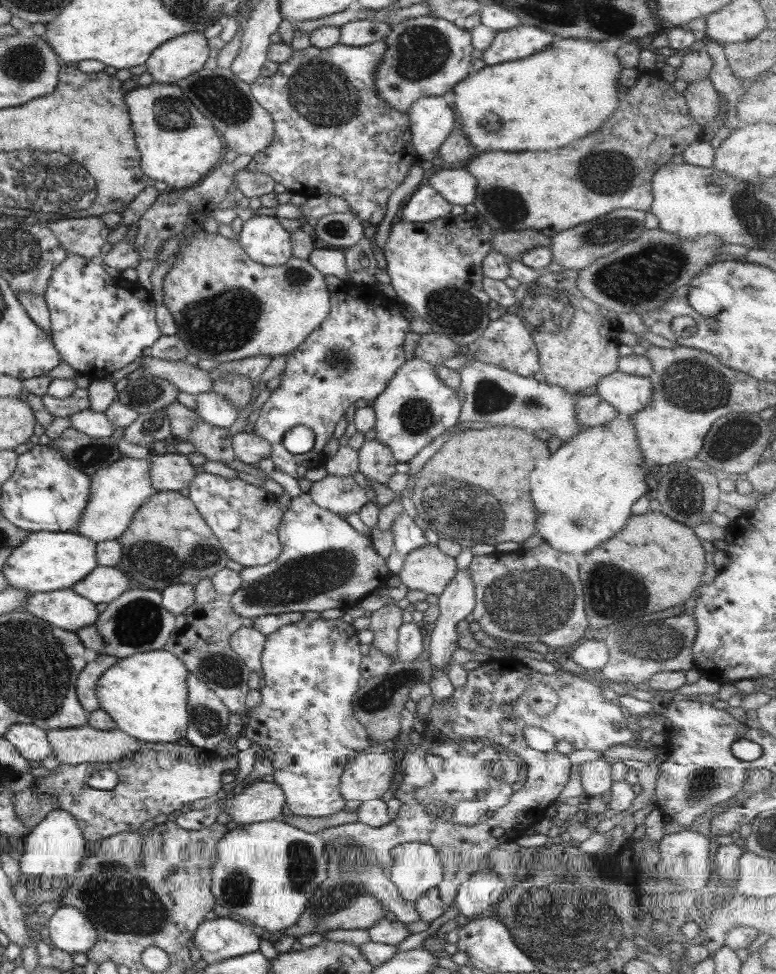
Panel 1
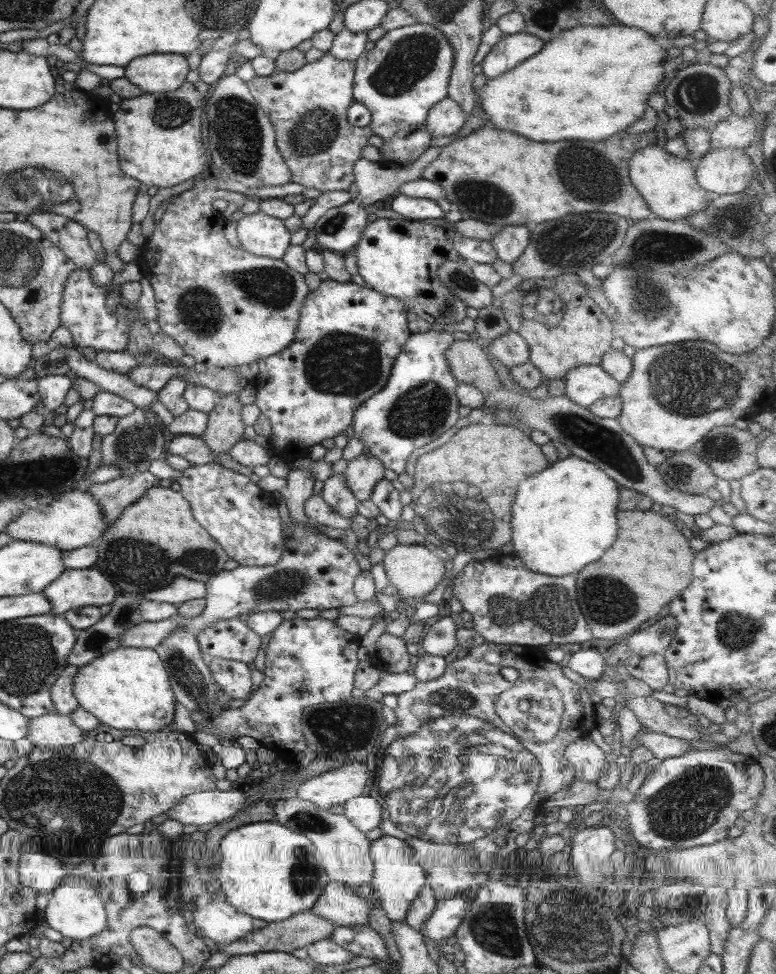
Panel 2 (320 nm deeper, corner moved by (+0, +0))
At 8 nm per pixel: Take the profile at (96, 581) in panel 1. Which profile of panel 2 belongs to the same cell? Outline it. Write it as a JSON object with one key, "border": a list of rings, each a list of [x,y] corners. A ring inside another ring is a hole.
{"border":[[[65,569],[61,575],[52,580],[46,588],[43,588],[42,596],[45,597],[47,603],[51,606],[52,615],[62,615],[66,611],[81,608],[83,606],[100,607],[102,605],[111,605],[111,602],[117,596],[115,586],[111,584],[111,580],[96,569]]]}

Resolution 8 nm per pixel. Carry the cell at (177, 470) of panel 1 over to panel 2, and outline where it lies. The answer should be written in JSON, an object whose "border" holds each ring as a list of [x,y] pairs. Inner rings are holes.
{"border":[[[149,471],[136,472],[131,476],[117,476],[104,483],[92,484],[84,491],[94,496],[105,526],[109,527],[126,506],[135,502],[148,488],[157,485],[158,480]]]}

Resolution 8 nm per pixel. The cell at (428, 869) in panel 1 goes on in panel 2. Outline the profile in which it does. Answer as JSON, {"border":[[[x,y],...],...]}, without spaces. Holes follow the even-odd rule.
{"border":[[[381,835],[369,843],[369,856],[374,866],[370,886],[372,887],[373,894],[378,898],[378,904],[380,904],[380,907],[390,921],[404,921],[411,901],[425,884],[424,870],[415,862],[412,854],[413,849],[395,837]]]}

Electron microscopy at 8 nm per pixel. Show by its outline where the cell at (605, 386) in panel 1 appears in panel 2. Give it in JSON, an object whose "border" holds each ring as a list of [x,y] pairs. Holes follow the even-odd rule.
{"border":[[[577,365],[562,376],[564,395],[577,406],[587,409],[596,400],[618,394],[619,383],[599,365]]]}

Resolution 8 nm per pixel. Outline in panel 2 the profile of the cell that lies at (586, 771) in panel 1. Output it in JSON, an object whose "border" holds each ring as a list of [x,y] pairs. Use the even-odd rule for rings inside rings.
{"border":[[[587,736],[570,742],[562,753],[574,770],[574,776],[588,783],[596,782],[600,777],[601,767],[608,761],[605,753]]]}

